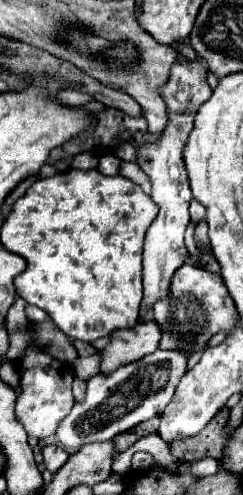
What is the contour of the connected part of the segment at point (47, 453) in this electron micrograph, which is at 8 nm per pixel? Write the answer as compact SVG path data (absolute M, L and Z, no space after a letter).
M47 445L47 447L43 447L43 459L45 459L45 467L51 473L55 473L69 459L69 453L59 445Z

